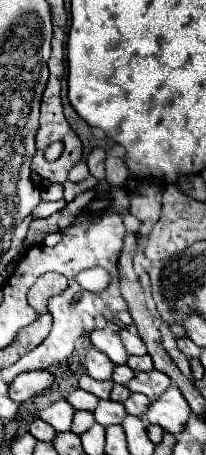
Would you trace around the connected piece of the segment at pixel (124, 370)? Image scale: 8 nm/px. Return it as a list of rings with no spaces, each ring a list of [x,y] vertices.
[[[118,365],[118,367],[114,369],[112,381],[114,381],[114,383],[120,383],[120,385],[126,385],[132,377],[134,377],[134,371],[132,371],[128,365]]]

